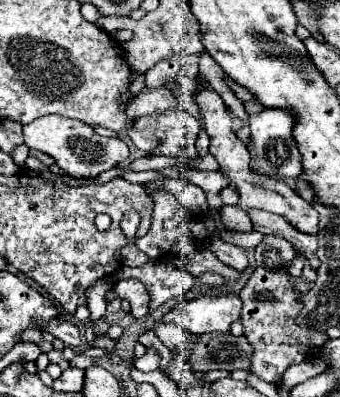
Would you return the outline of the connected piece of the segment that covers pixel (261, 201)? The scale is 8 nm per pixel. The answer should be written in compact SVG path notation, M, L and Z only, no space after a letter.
M199 85L199 91L195 93L195 103L201 109L203 121L205 121L205 131L211 137L211 147L209 153L217 159L219 163L219 173L225 175L225 179L229 181L229 185L233 185L239 191L239 203L236 206L224 205L220 211L221 222L226 229L239 232L252 231L252 224L247 214L248 209L265 209L271 213L279 213L283 215L295 229L303 231L303 233L317 233L317 221L319 215L315 211L315 207L311 203L307 203L301 195L297 195L295 189L291 189L285 181L281 179L269 179L269 177L257 177L251 173L249 167L249 153L245 143L233 133L231 129L231 117L227 113L227 107L223 103L223 99L219 97L219 93L215 89L211 89L209 85Z

